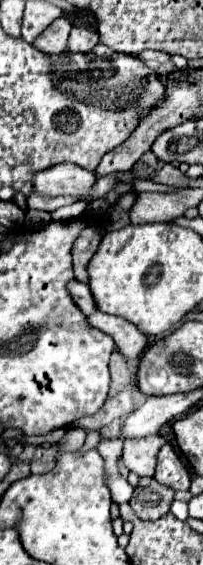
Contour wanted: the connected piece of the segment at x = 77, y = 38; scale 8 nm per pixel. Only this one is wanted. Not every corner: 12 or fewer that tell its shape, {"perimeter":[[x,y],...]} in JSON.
{"perimeter":[[73,27],[67,49],[87,53],[99,43],[95,31]]}

